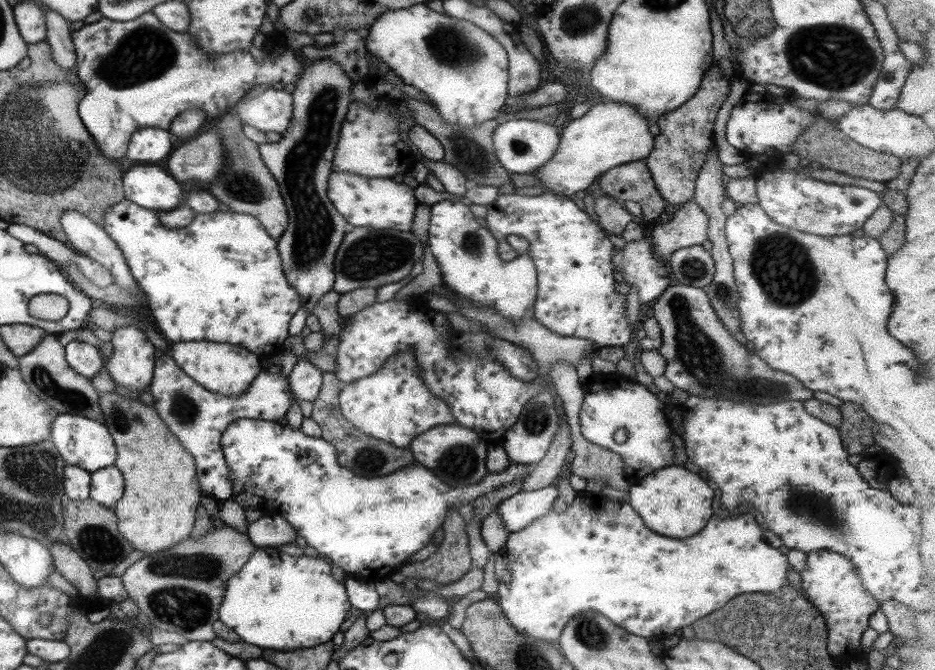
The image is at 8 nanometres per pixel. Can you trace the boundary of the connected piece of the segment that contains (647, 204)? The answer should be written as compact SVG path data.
M643 161L626 162L606 170L600 175L598 185L607 197L620 202L637 202L641 208L641 221L656 219L664 212L666 202L659 196Z

